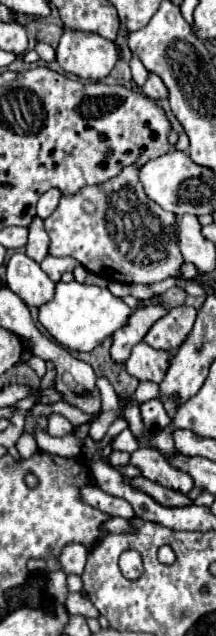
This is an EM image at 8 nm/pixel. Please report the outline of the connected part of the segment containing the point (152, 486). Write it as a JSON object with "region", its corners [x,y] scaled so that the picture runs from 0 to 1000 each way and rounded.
{"region":[[[667,750],[611,753],[611,763],[630,763],[648,772],[685,775],[713,788],[731,788],[759,797],[861,797],[861,794],[889,794],[889,785],[861,781],[852,775],[815,775],[815,772],[769,769],[769,766],[731,763],[731,759],[704,759],[704,756],[667,753]]]}

